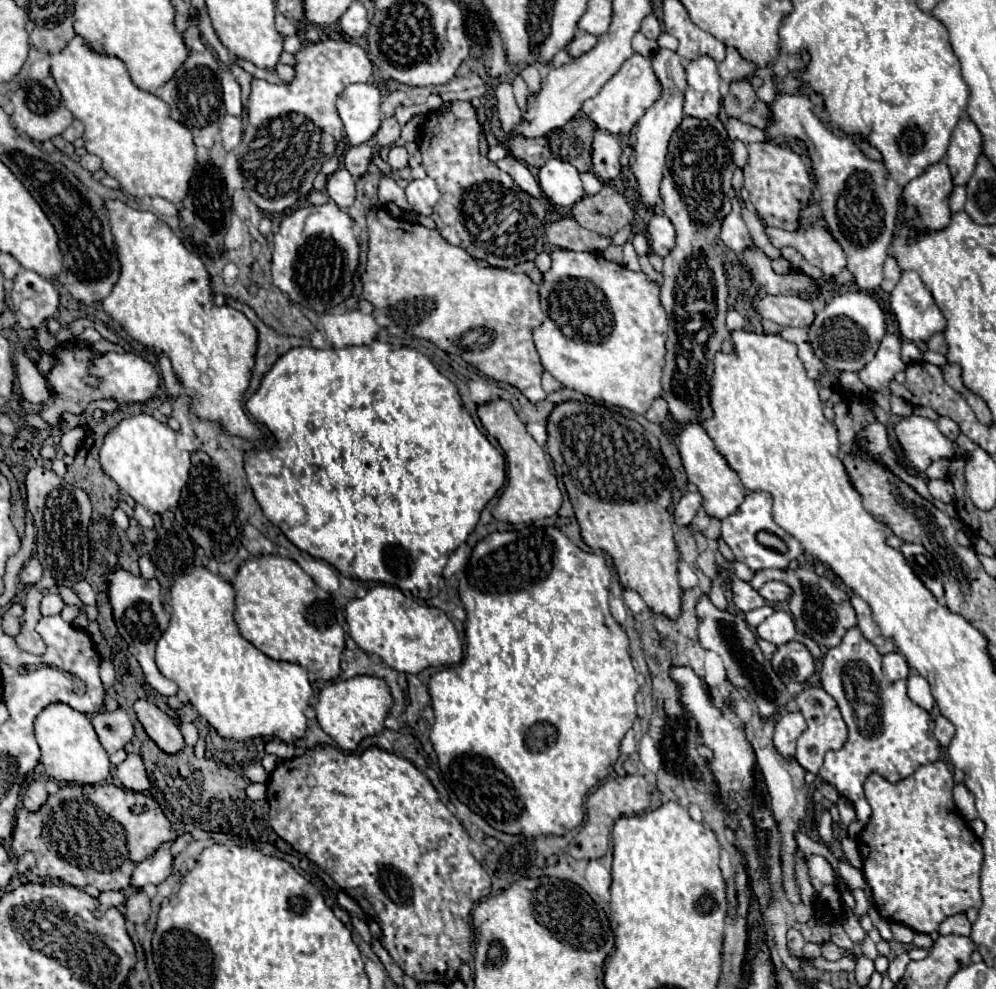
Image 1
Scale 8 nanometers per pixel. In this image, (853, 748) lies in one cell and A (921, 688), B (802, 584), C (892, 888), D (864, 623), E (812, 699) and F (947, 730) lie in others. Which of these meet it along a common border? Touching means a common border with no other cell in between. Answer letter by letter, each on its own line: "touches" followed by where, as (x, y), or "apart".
A: touches (914, 701)
B: touches (842, 637)
C: touches (890, 781)
D: touches (864, 634)
E: touches (844, 723)
F: touches (934, 734)

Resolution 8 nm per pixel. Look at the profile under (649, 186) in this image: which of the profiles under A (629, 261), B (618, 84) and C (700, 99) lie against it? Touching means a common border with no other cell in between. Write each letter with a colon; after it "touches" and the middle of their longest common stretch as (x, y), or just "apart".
A: apart
B: touches (656, 100)
C: touches (685, 89)

